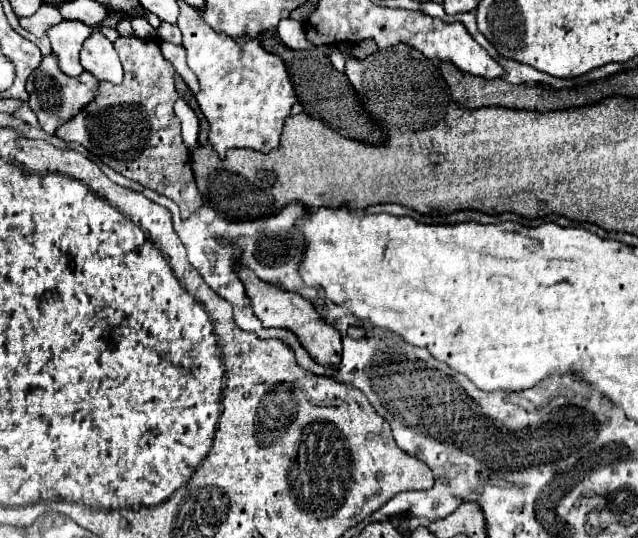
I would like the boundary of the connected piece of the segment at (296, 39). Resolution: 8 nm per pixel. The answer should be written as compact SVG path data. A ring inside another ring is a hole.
M282 19L276 27L278 37L290 47L290 49L312 49L314 45L306 39L306 29L300 21L294 19Z

